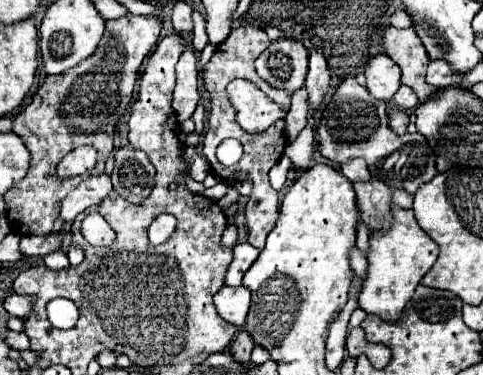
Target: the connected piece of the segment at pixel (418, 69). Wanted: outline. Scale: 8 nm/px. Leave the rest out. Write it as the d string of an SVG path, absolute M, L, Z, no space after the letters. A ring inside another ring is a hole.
M388 28L384 32L384 50L400 66L402 84L410 86L420 102L440 92L440 88L430 86L424 80L426 64L430 62L430 58L414 28L406 28L406 30Z

